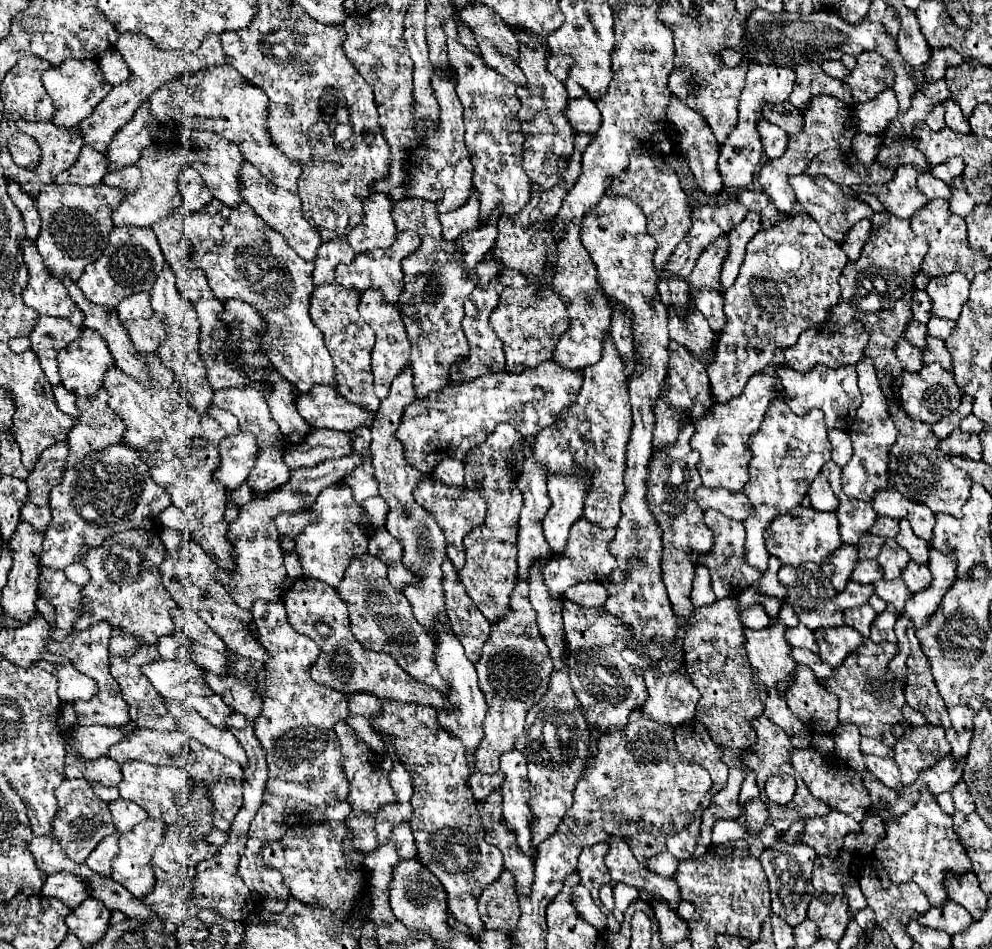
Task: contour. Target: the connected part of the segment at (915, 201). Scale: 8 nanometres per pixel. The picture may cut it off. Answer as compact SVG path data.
M903 166L903 170L895 170L893 180L883 184L871 184L871 186L853 186L855 192L867 192L879 198L879 202L885 206L889 214L895 214L897 218L913 218L917 210L921 210L927 204L927 198L915 190L915 178L919 170L911 170L911 166Z

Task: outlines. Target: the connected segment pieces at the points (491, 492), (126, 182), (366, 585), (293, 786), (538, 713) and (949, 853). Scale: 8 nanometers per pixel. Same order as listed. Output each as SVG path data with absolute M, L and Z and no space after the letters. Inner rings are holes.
M507 423L499 424L487 438L487 442L475 446L463 460L465 464L465 486L485 498L489 510L485 524L471 530L465 538L465 566L459 572L461 584L475 606L491 620L503 616L509 606L509 596L515 584L515 538L517 522L523 508L523 494L517 488L519 466L515 466L515 452L523 448L523 434Z
M153 142L151 146L147 146L147 150L143 150L137 164L107 172L103 182L107 182L109 186L119 186L119 188L129 190L127 198L123 198L121 206L113 214L113 224L115 226L127 224L127 226L149 228L151 224L175 214L175 210L181 206L177 174L181 172L183 166L185 166L185 162L181 162L179 158L171 158L161 142Z
M363 554L363 558L355 558L347 568L341 584L337 586L341 600L347 602L349 608L349 622L355 640L375 652L385 652L403 666L415 680L429 684L431 688L447 694L447 682L443 682L441 674L435 670L435 646L429 634L415 622L411 612L411 604L403 600L403 594L395 590L387 582L387 568L379 558Z
M281 600L253 602L253 620L271 654L271 662L257 670L255 686L263 700L263 712L255 718L255 734L265 748L269 780L263 794L263 804L257 810L251 828L247 848L240 858L238 874L251 890L251 898L257 908L267 912L281 912L287 908L291 892L287 890L279 870L261 865L261 848L267 840L279 840L289 826L301 820L345 820L351 814L347 802L349 782L341 766L339 740L335 738L335 724L347 718L347 698L333 688L319 686L309 674L311 664L319 658L319 646L295 632L285 616ZM275 686L287 686L275 696Z
M567 666L551 672L551 682L543 698L529 710L525 732L515 740L515 748L525 754L531 782L531 812L535 814L535 846L549 838L565 812L573 804L573 790L583 776L583 766L591 756L591 732L583 718L579 700L569 682Z
M923 790L919 802L907 814L903 814L899 822L889 822L889 826L893 826L891 832L895 832L897 826L899 834L885 834L885 840L877 842L875 846L875 856L889 872L891 880L895 884L913 880L921 886L931 906L943 906L943 902L947 902L947 892L943 890L943 870L955 870L955 874L971 870L971 860L955 838L951 816L939 810L939 804L935 802L935 796L929 794L929 790Z

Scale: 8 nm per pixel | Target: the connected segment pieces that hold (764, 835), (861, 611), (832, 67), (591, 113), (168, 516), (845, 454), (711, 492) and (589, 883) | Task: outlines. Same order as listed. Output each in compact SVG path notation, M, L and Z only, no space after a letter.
M767 825L765 828L763 828L760 834L760 839L763 842L765 848L769 848L778 840L777 838L779 835L780 834L773 826Z
M865 604L865 606L857 606L857 608L849 608L849 610L843 610L843 616L845 616L845 624L847 626L853 626L855 630L859 630L861 636L869 636L869 626L875 618L875 610Z
M827 60L827 62L823 62L821 66L823 66L823 70L825 70L827 74L831 74L833 78L839 78L839 80L843 80L843 78L849 74L849 70L841 64L841 60Z
M573 98L567 108L567 118L571 118L571 126L575 126L577 132L585 134L595 134L601 122L599 108L589 98Z
M173 504L169 508L163 510L161 514L161 522L167 526L167 528L173 528L173 530L185 530L187 526L187 518L183 512L179 512Z
M829 430L829 442L832 446L831 460L837 462L841 468L845 466L845 462L851 458L853 454L853 446L851 446L851 438L845 430Z
M697 488L695 490L695 502L701 506L701 510L717 510L733 520L747 518L747 510L751 510L751 504L747 502L747 496L743 492L729 492L725 488Z
M599 842L595 846L587 846L583 848L581 856L579 856L579 874L581 874L581 884L587 886L591 890L591 896L595 898L595 903L600 908L605 908L600 903L597 896L599 888L607 882L611 882L611 876L607 874L607 866L605 866L605 854L607 854L607 842Z

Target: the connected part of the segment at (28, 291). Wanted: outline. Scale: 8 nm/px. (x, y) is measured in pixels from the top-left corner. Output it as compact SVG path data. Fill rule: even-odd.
M27 236L21 238L21 252L23 252L23 260L29 268L29 284L21 292L25 306L33 308L37 314L67 318L69 322L73 322L75 326L81 328L83 312L79 310L79 306L75 306L75 302L71 300L63 282L59 278L55 278L51 274L51 270L47 270L47 266L43 264L43 258L37 252L37 246L31 238L27 238Z

